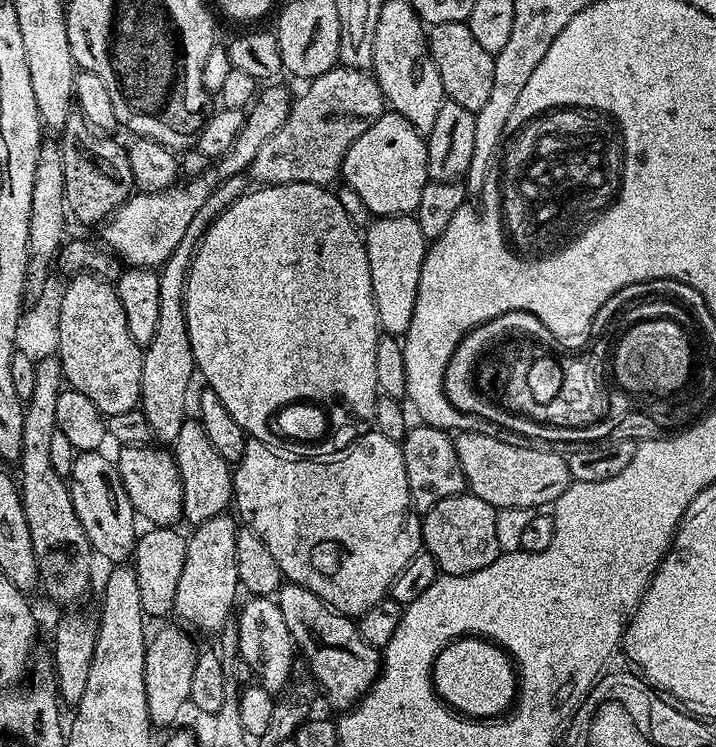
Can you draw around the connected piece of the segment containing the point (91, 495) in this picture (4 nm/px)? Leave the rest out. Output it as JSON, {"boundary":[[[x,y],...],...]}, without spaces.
{"boundary":[[[99,449],[77,453],[66,483],[71,494],[71,505],[86,530],[93,553],[100,555],[101,552],[106,559],[113,560],[113,565],[120,566],[133,559],[138,539],[138,515],[128,498],[115,461],[102,453]]]}

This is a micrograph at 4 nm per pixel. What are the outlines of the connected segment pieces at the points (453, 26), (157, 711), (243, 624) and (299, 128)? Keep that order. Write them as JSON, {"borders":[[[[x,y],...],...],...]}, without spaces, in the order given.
{"borders":[[[[446,22],[433,24],[428,37],[428,53],[432,56],[434,66],[442,78],[445,97],[458,106],[466,106],[466,110],[476,113],[486,106],[486,98],[490,98],[490,90],[494,86],[494,56],[493,53],[482,50],[470,34],[467,23]]],[[[183,627],[160,628],[151,633],[147,641],[146,666],[144,681],[146,682],[146,706],[150,710],[150,718],[157,729],[172,724],[180,716],[184,704],[189,703],[190,677],[194,675],[194,662],[198,645],[187,636]]],[[[252,596],[236,618],[239,652],[245,667],[259,679],[259,687],[273,696],[283,693],[296,659],[296,647],[287,629],[282,610],[271,597]]],[[[337,66],[326,74],[316,77],[305,88],[308,89],[297,100],[295,97],[291,101],[284,125],[273,136],[266,138],[258,154],[254,154],[250,176],[253,181],[256,179],[257,185],[293,184],[294,182],[331,185],[331,180],[340,176],[344,155],[348,153],[352,143],[386,111],[386,101],[376,77],[362,68]]]]}

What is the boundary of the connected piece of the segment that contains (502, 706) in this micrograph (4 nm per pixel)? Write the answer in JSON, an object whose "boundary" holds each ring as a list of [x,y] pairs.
{"boundary":[[[457,638],[440,650],[432,664],[432,686],[449,709],[468,718],[500,718],[511,709],[518,695],[518,672],[505,649],[487,638]]]}

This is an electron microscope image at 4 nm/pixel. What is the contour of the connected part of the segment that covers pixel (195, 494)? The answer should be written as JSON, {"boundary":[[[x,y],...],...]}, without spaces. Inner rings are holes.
{"boundary":[[[185,419],[182,430],[178,430],[174,441],[174,457],[181,482],[182,516],[185,521],[189,520],[189,525],[195,526],[203,520],[214,518],[233,503],[233,469],[224,461],[222,454],[214,450],[210,438],[206,438],[206,430],[199,419]]]}

